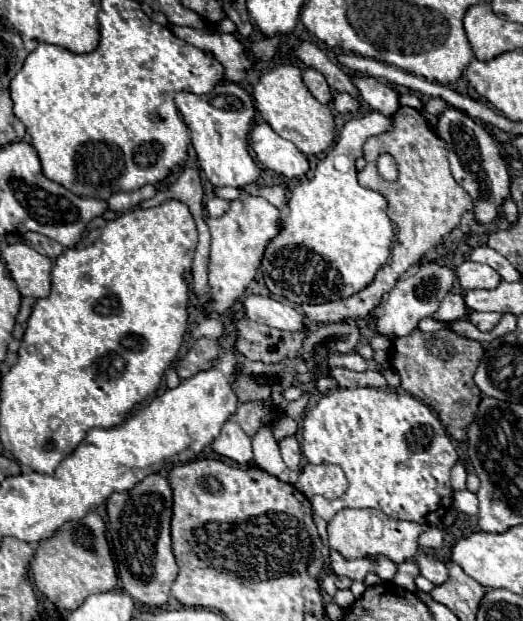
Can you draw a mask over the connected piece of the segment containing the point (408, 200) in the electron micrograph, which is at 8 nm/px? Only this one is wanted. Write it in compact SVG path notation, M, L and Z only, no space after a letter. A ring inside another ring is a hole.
M399 107L395 113L393 131L367 139L363 153L367 167L359 173L359 185L377 191L387 199L387 215L399 227L397 241L391 251L391 269L395 273L405 273L411 265L417 265L421 257L443 237L448 253L454 253L460 243L471 236L469 227L459 227L459 217L471 209L471 199L455 183L455 179L451 179L447 143L435 135L419 111L411 107ZM383 153L389 153L397 161L399 175L393 183L385 181L377 173L377 157Z

